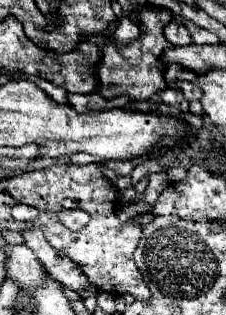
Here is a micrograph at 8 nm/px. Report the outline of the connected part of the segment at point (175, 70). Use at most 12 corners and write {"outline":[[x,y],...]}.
{"outline":[[168,65],[164,77],[168,85],[178,79],[194,81],[196,73],[180,65]]}

